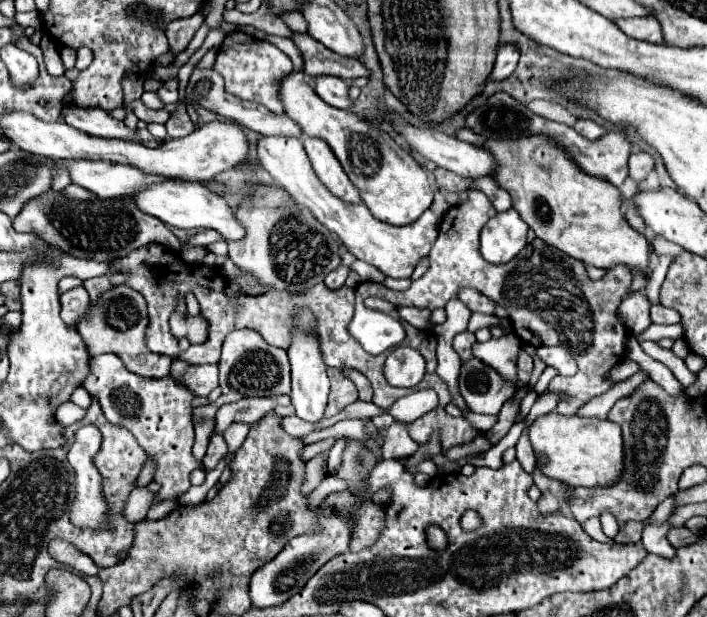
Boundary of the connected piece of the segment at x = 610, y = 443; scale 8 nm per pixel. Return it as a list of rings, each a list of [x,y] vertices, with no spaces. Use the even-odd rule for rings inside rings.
[[[556,412],[538,416],[528,428],[530,444],[536,456],[544,456],[546,462],[538,462],[536,468],[552,478],[566,482],[568,486],[604,486],[616,482],[622,472],[622,434],[620,426],[600,418],[562,416]]]

